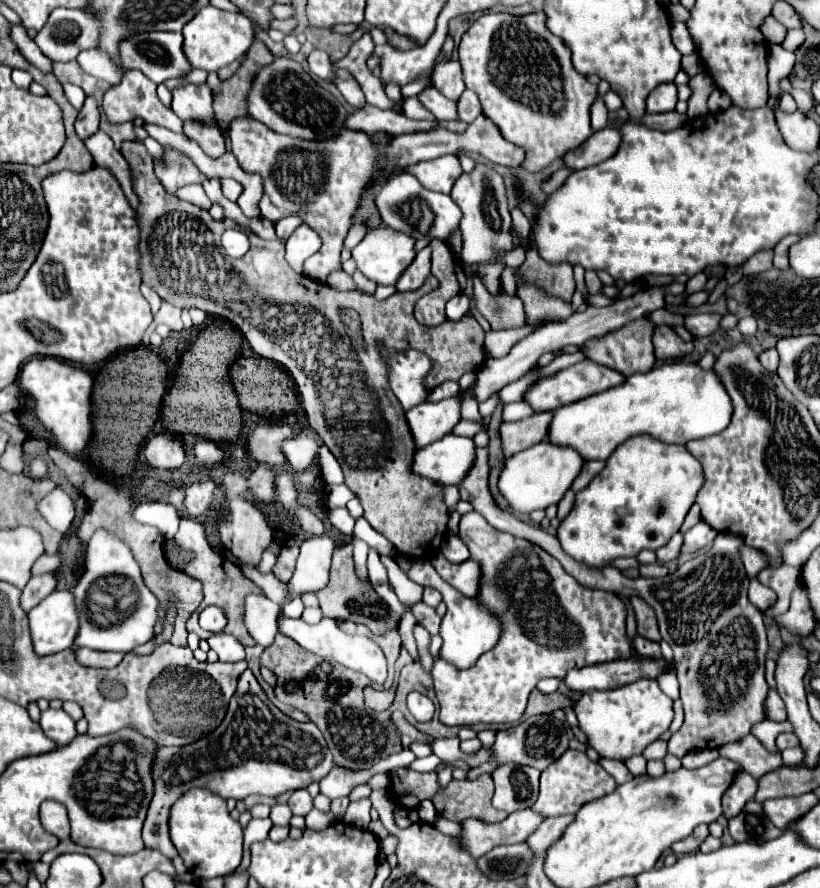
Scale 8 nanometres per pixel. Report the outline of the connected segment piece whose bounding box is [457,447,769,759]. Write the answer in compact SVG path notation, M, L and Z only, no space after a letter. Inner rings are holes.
M477 447L475 463L471 471L459 483L461 499L469 499L475 511L479 511L487 523L499 531L507 531L515 537L527 539L543 547L553 555L563 569L583 587L603 589L619 593L623 597L639 595L643 597L657 613L661 637L675 651L675 673L681 685L681 703L685 711L685 721L679 731L669 739L669 753L683 757L695 749L719 749L727 743L737 743L751 733L751 727L765 719L763 701L767 697L765 681L765 653L767 637L763 625L763 613L747 601L749 577L745 575L743 563L737 549L741 539L729 533L717 537L717 543L703 555L683 563L677 571L669 573L663 579L627 579L615 567L593 569L571 559L559 545L555 535L545 533L541 527L523 523L515 515L497 509L487 489L487 449Z

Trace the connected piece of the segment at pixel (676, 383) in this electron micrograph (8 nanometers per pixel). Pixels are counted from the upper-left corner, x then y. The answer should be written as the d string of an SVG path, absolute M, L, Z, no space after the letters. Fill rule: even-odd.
M675 361L647 373L635 373L613 389L559 407L553 411L547 441L579 449L585 461L605 461L619 443L637 435L649 435L661 443L685 445L691 439L721 433L731 421L731 413L731 399L713 371L703 371L697 363Z

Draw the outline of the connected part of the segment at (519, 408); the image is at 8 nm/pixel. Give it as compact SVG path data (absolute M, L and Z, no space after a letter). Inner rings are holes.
M525 401L509 403L503 407L503 421L515 421L515 419L523 419L529 415L533 415L533 409Z

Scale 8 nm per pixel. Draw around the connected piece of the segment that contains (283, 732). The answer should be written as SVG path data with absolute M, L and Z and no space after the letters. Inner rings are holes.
M251 669L239 677L239 687L229 703L233 709L223 723L207 737L183 747L157 747L151 765L153 799L143 823L143 841L167 857L177 851L169 839L169 807L189 789L203 787L219 793L223 799L245 799L247 795L281 795L303 789L329 773L333 765L331 751L315 723L299 723L281 713L263 693Z

